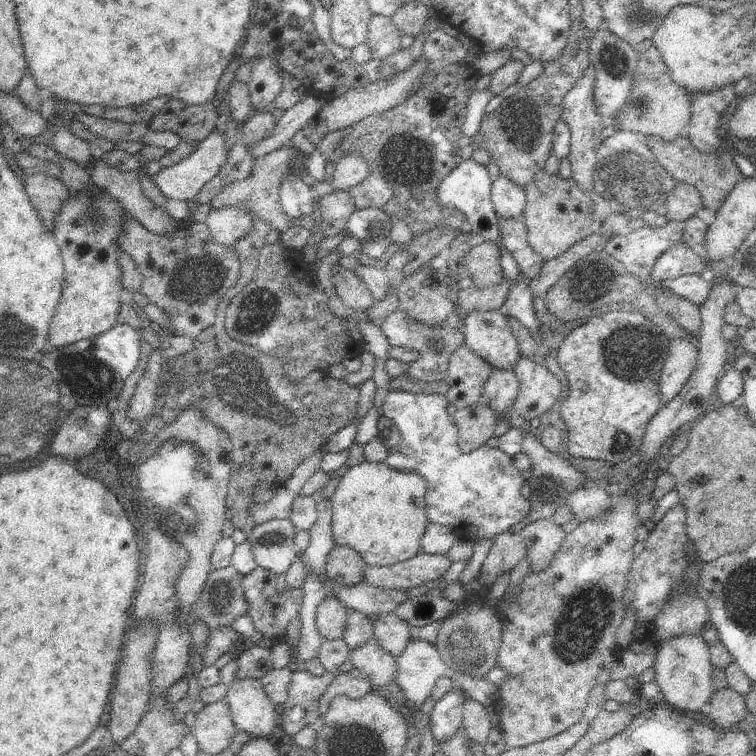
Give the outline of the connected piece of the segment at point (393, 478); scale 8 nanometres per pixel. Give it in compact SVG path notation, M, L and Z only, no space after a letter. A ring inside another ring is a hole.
M367 462L350 467L340 478L336 492L332 495L332 533L334 543L338 546L350 546L358 552L367 567L388 567L392 564L404 562L421 552L421 536L428 526L426 514L426 492L428 482L418 472L402 472L394 470L385 462Z

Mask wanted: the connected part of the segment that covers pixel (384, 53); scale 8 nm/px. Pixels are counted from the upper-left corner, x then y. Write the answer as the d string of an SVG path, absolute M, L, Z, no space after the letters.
M373 15L368 26L365 43L370 47L374 60L385 60L401 49L403 33L394 25L390 17Z

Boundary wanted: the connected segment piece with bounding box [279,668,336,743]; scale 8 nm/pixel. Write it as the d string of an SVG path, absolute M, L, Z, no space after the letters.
M301 668L294 669L288 697L282 708L282 725L279 727L279 734L283 734L285 741L293 743L298 732L320 722L319 701L334 678L336 673L332 671L314 676Z

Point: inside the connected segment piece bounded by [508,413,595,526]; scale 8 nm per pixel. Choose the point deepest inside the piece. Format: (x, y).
(550, 484)

